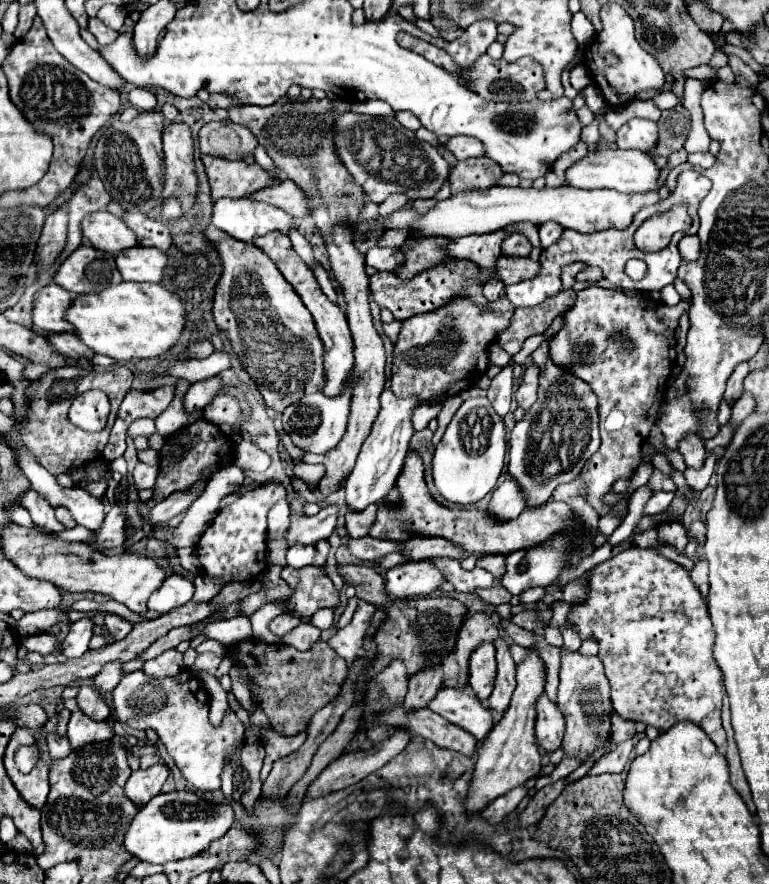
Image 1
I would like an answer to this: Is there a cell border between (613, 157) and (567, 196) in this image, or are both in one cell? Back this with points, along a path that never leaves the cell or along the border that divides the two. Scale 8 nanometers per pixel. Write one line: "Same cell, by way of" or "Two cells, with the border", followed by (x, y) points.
Two cells, with the border (567, 185), (572, 185), (576, 188), (583, 188), (588, 190), (614, 189), (618, 192), (623, 193), (647, 194), (650, 192), (658, 191)

